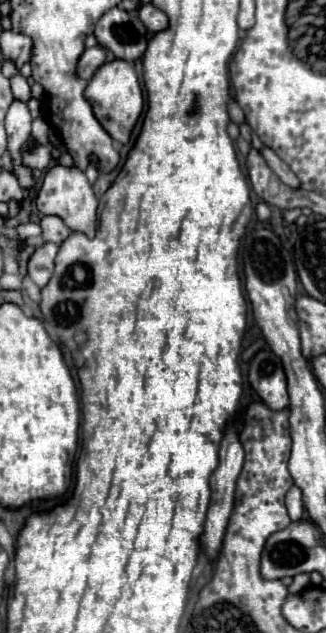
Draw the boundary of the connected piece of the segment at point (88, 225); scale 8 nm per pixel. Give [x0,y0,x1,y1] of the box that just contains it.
[36,166,98,238]

